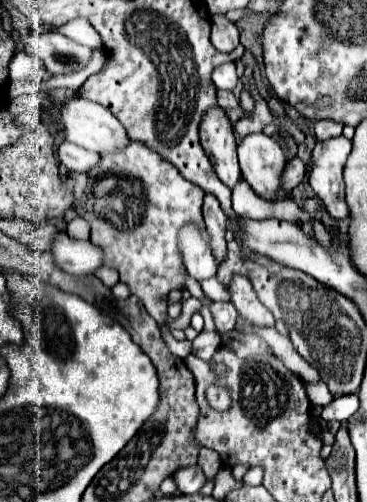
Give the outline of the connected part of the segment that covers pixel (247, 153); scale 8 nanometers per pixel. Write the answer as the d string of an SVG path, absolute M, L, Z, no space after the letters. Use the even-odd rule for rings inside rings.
M262 132L246 136L238 144L238 160L242 178L250 188L266 200L276 200L280 188L280 174L286 164L286 156L278 142Z

